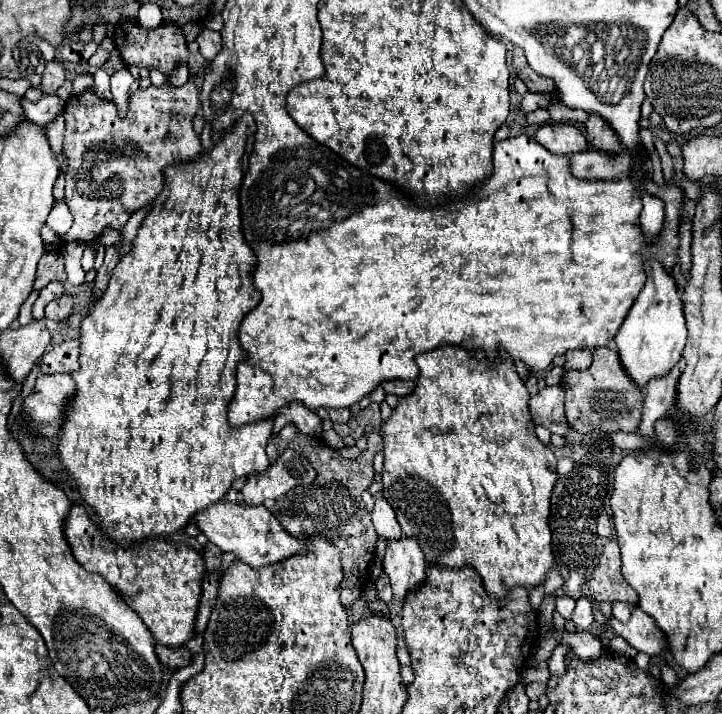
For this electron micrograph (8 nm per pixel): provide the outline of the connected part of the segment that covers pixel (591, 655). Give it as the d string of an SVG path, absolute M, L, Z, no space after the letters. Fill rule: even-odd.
M564 632L562 636L562 642L568 644L572 648L572 652L580 658L580 660L596 660L598 656L602 656L604 652L604 644L600 642L600 638L592 636L590 632Z

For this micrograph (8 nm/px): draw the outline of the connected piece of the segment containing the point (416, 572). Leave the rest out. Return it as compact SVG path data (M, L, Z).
M402 536L390 540L382 560L384 572L390 578L392 592L396 598L404 600L412 588L418 588L426 578L426 560L416 540Z

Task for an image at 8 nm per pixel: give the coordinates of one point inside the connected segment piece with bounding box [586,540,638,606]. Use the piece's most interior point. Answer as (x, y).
(606, 584)

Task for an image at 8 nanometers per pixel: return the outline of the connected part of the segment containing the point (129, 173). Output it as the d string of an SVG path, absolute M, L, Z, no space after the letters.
M186 82L184 86L150 86L146 90L136 90L130 100L130 110L126 118L116 114L116 106L112 102L100 100L92 90L70 96L64 108L66 134L64 134L64 154L68 156L68 172L66 172L66 204L74 216L74 224L70 232L64 236L66 242L80 240L90 242L96 240L104 228L122 230L128 218L150 204L158 192L164 188L162 170L168 164L180 164L196 160L202 152L200 138L192 128L192 120L200 108L198 88L194 82Z

